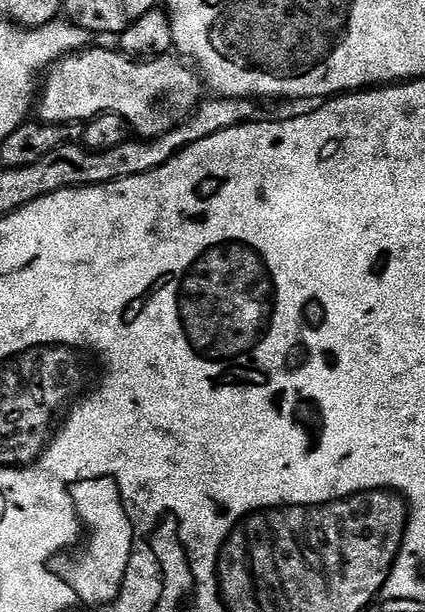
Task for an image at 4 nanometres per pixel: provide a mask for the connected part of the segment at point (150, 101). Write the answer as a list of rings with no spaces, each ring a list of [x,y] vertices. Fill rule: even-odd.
[[[95,45],[78,51],[74,55],[68,55],[52,64],[43,76],[42,86],[38,91],[39,122],[44,125],[80,125],[99,115],[117,115],[124,119],[139,138],[157,139],[159,135],[165,135],[185,122],[202,102],[202,94],[200,95],[202,80],[199,74],[187,62],[172,58],[161,57],[141,61],[123,55],[118,49],[107,51],[106,48],[95,47]]]

